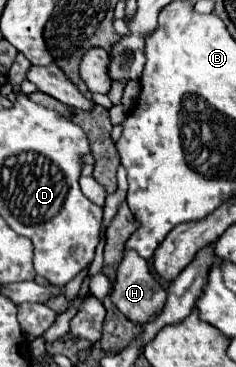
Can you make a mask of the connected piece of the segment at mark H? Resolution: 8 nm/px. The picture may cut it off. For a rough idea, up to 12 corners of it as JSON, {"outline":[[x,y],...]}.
{"outline":[[129,250],[111,302],[145,324],[163,308],[147,260]]}

